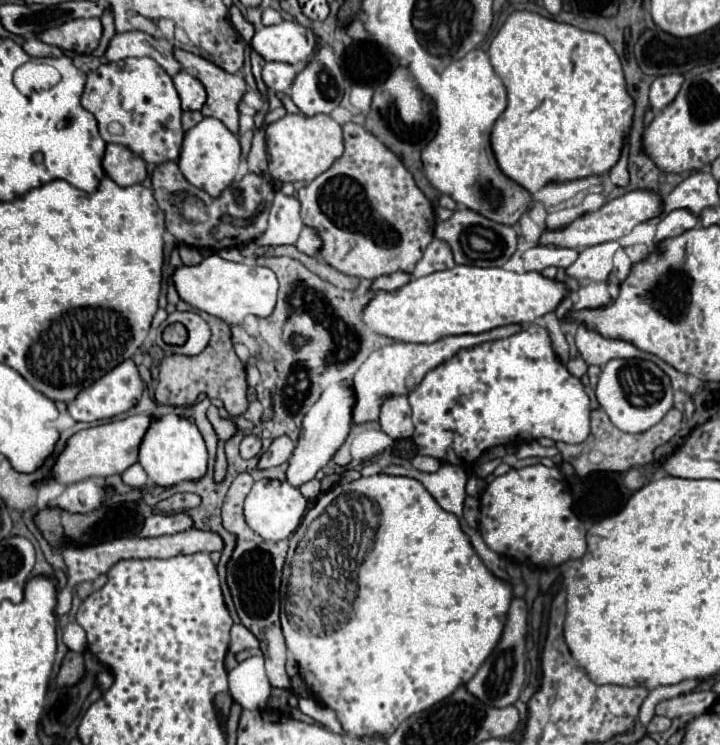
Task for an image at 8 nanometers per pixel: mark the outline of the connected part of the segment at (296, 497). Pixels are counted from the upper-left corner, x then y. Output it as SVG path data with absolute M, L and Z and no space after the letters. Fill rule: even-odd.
M258 480L252 486L250 494L246 496L246 504L244 504L246 524L258 536L262 536L264 540L272 540L272 542L286 540L302 522L306 510L308 510L308 500L300 494L300 490L280 480Z

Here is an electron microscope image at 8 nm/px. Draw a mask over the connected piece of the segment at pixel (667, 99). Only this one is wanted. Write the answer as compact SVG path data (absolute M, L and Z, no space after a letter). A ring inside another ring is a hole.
M666 74L666 76L658 76L652 86L650 86L650 106L660 112L662 108L666 108L680 92L680 86L684 84L684 76L682 74Z

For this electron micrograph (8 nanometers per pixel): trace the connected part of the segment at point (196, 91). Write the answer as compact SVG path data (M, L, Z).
M178 72L174 78L174 86L178 90L178 96L182 100L182 110L202 110L206 104L206 90L194 76L186 72Z

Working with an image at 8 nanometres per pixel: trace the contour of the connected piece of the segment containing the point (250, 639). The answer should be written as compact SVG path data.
M234 624L232 626L232 640L230 640L230 652L240 652L240 650L246 650L246 648L258 648L260 642L258 638L248 630L244 628L242 624Z

